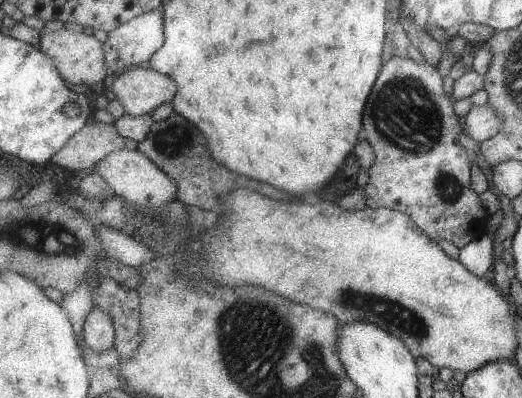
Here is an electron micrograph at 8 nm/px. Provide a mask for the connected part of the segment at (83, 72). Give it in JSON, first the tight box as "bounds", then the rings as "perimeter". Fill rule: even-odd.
{"bounds":[40,27,109,87],"perimeter":[[[64,27],[57,31],[42,31],[40,48],[46,51],[56,62],[62,78],[67,84],[83,84],[98,87],[108,76],[109,66],[105,57],[104,43],[96,35],[86,35],[80,31],[71,31]]]}

